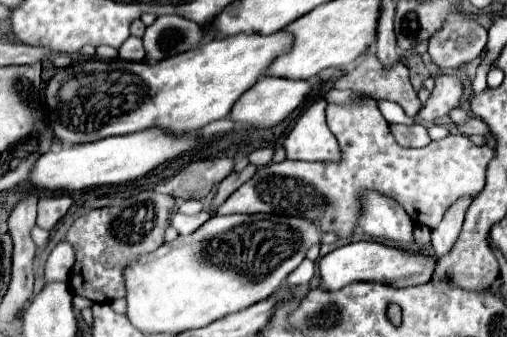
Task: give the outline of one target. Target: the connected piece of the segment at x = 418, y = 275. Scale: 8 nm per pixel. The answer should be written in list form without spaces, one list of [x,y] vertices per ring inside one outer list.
[[[358,241],[358,243],[348,243],[344,247],[334,249],[326,257],[322,257],[318,265],[320,265],[320,277],[322,277],[320,287],[324,291],[336,291],[354,281],[380,281],[384,285],[408,287],[408,285],[420,285],[432,279],[436,257],[426,255],[422,251],[412,253],[406,249],[388,247],[376,241]]]

